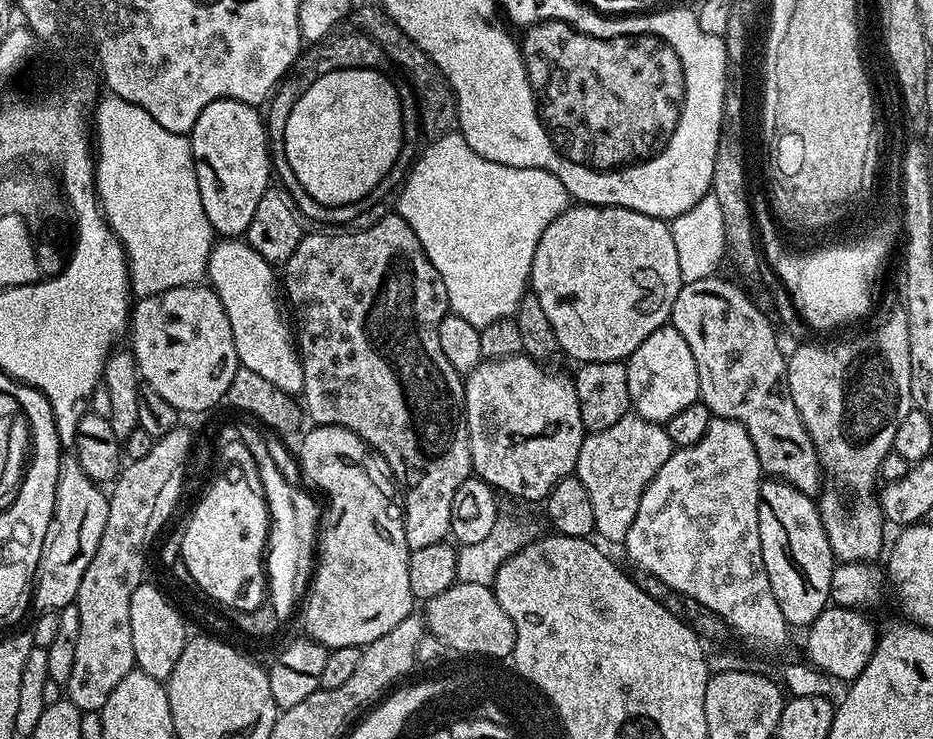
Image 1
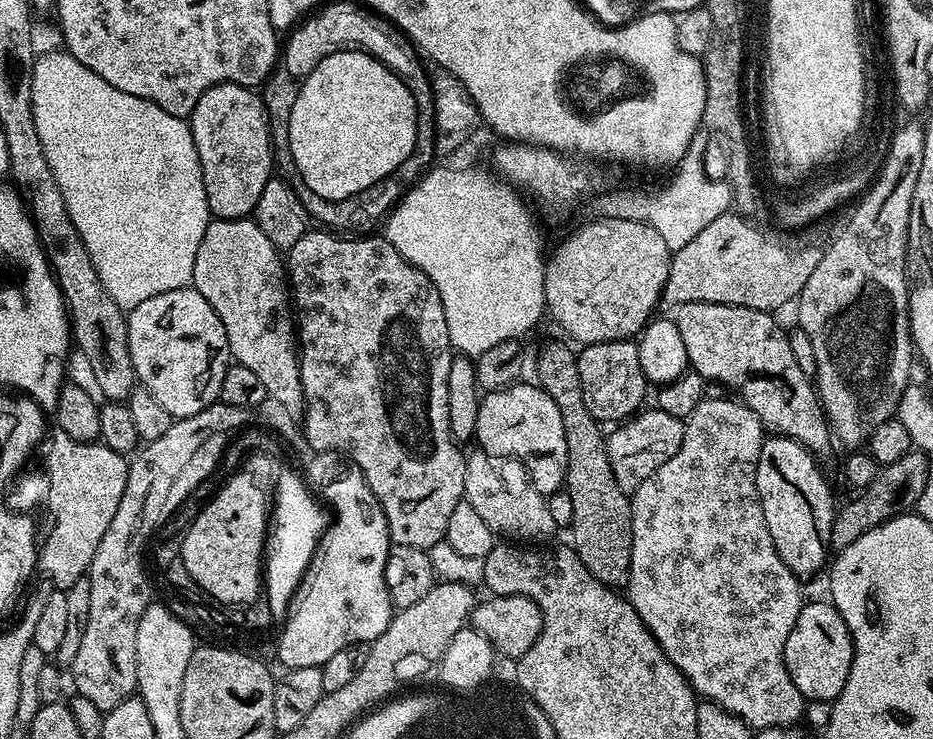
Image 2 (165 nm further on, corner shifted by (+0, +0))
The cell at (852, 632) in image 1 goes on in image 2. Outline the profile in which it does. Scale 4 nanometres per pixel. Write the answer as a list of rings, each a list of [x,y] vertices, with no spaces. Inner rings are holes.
[[[827,599],[805,603],[801,608],[798,622],[794,622],[790,638],[786,638],[784,665],[805,701],[831,702],[842,694],[842,686],[846,686],[852,665],[852,636],[846,622],[842,622],[842,614],[838,614],[836,607]]]

